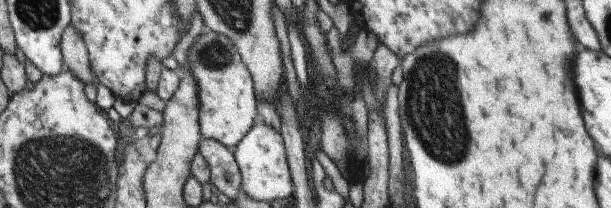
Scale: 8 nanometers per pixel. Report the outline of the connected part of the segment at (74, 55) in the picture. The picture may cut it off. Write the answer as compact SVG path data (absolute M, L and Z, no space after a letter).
M70 25L66 26L62 32L60 52L64 69L68 69L74 78L78 78L83 85L90 83L94 88L99 85L96 76L90 70L86 47Z

